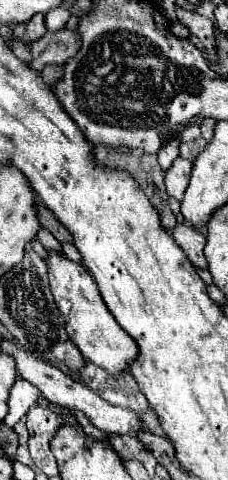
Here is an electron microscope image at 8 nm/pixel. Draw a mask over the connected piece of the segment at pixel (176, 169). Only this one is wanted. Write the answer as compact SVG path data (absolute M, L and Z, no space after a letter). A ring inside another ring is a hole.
M178 157L172 163L172 167L166 171L166 191L170 197L176 197L178 201L182 201L190 181L190 171L192 171L192 163L188 159Z

